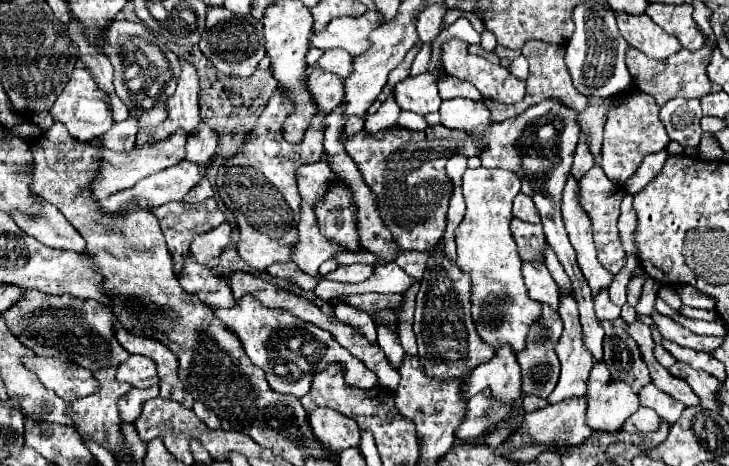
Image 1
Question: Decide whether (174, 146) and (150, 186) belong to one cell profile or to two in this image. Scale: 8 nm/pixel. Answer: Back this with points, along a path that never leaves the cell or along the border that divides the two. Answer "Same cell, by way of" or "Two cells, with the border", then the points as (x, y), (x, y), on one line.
Two cells, with the border (123, 191), (134, 187), (141, 179), (145, 179), (145, 177), (159, 171), (164, 171), (169, 167), (177, 166), (181, 161), (185, 160)

